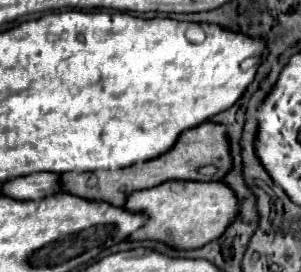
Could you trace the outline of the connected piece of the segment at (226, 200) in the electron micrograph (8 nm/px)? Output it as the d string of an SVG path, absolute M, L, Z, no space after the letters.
M164 181L164 185L128 195L124 207L128 211L142 211L148 215L146 225L140 231L132 233L130 239L158 239L166 241L174 249L196 249L218 239L240 215L238 195L232 191L230 185L222 181Z

